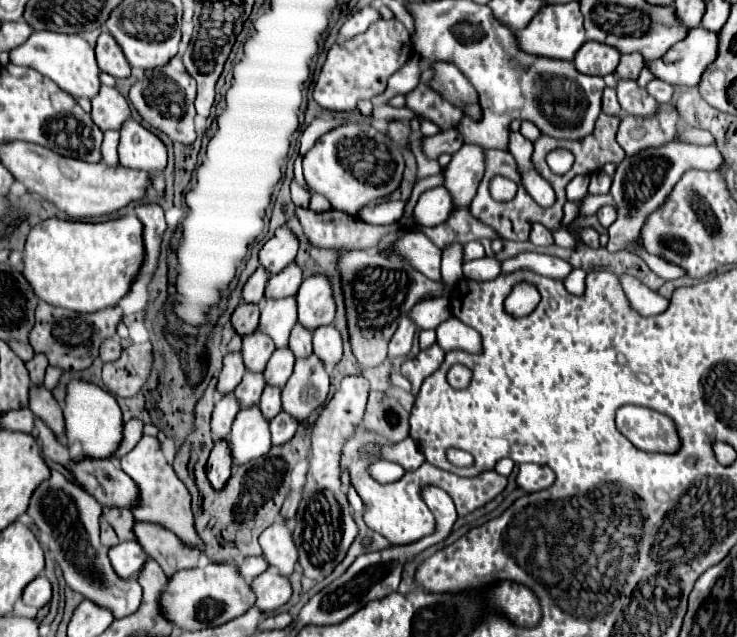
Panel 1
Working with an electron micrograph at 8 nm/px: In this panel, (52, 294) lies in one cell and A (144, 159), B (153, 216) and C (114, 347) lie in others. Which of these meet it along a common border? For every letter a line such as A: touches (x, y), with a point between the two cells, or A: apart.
A: apart
B: touches (143, 241)
C: apart

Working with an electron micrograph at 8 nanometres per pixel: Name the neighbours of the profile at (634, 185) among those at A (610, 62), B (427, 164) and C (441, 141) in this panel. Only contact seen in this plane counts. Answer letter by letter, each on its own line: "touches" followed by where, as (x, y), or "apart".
A: apart
B: apart
C: apart

